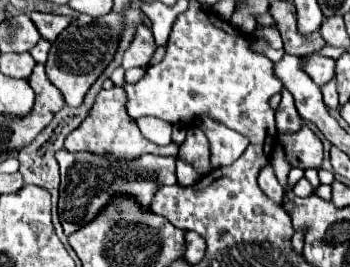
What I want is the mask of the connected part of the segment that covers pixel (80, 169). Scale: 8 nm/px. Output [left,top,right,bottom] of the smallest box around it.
[56,149,176,235]

